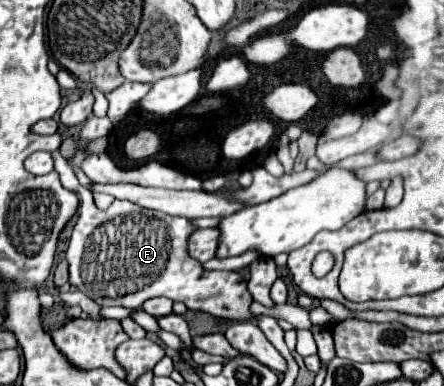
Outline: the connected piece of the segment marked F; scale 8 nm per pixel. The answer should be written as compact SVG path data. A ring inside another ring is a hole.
M59 149L52 157L62 185L79 194L81 200L77 224L67 248L71 286L77 286L99 306L139 308L147 298L165 296L183 302L189 310L207 312L219 318L251 318L249 306L253 298L247 290L247 278L241 272L205 270L201 262L189 256L187 242L197 228L187 218L147 210L127 200L115 200L107 210L99 210L93 202L93 194L79 183Z

